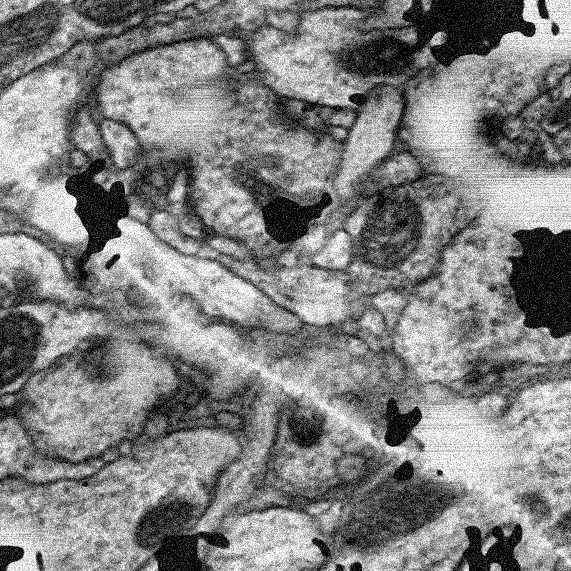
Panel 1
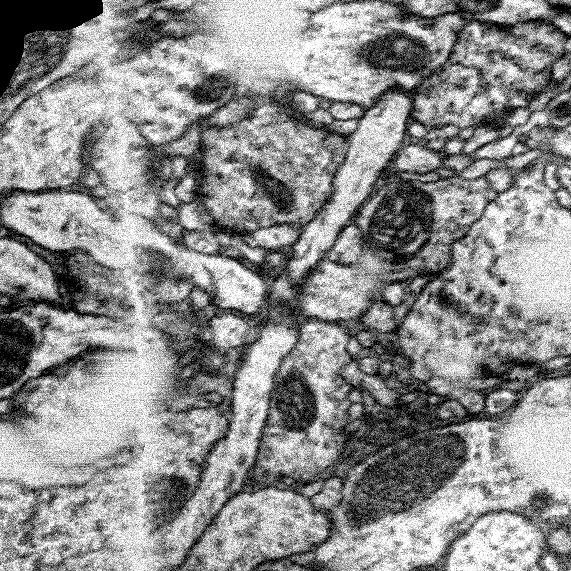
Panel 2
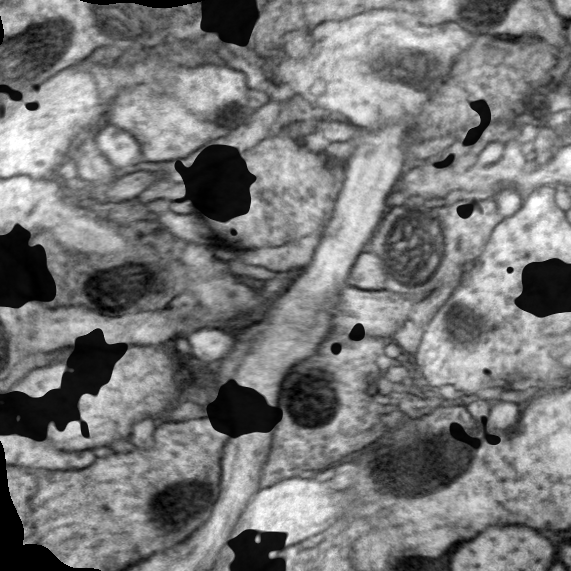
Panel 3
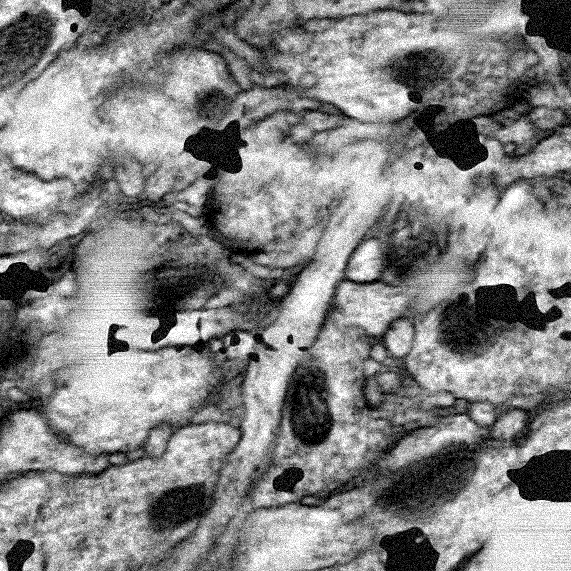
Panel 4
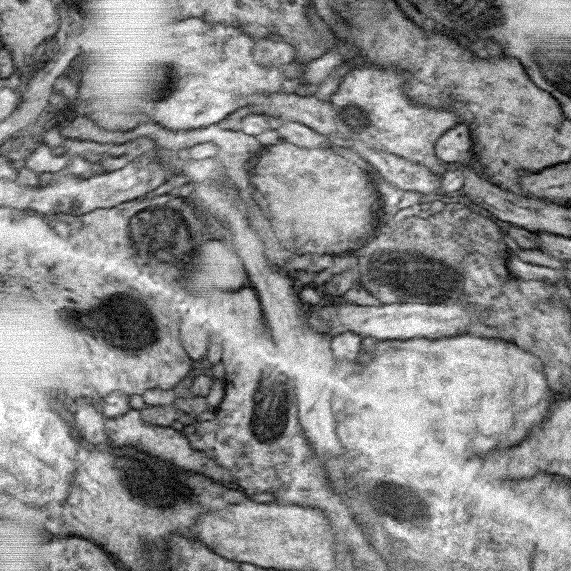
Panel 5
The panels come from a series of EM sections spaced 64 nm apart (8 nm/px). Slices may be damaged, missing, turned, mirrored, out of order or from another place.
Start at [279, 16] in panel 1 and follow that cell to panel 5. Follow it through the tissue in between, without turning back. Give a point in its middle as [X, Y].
[278, 54]

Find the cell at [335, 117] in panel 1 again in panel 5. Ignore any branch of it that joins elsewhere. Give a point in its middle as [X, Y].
[255, 125]

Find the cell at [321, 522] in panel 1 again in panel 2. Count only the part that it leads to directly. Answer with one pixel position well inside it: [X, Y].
[328, 499]

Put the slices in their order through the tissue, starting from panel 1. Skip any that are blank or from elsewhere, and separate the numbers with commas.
1, 2, 3, 4, 5

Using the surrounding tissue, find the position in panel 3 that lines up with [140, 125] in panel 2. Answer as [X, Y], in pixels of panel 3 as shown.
[142, 143]

